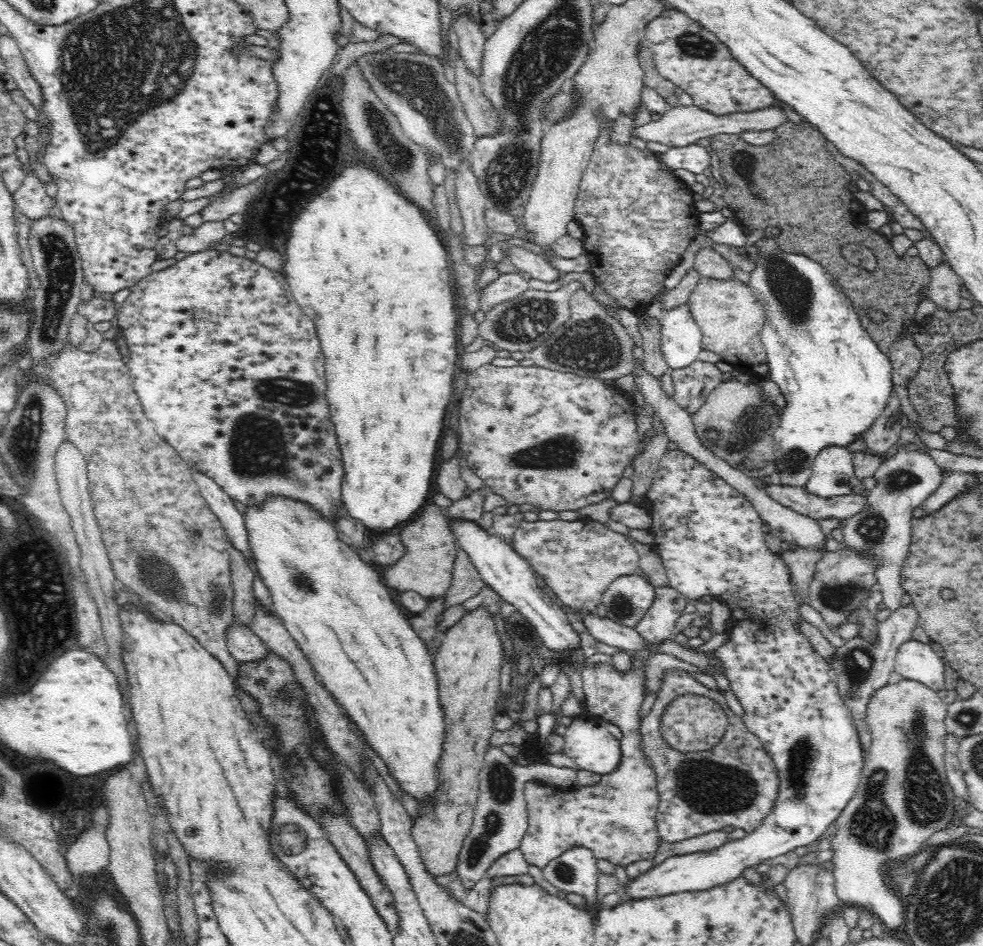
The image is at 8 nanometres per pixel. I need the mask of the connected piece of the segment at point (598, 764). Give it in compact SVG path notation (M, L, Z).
M587 714L572 716L559 728L562 754L578 769L610 772L618 762L619 740L602 723Z

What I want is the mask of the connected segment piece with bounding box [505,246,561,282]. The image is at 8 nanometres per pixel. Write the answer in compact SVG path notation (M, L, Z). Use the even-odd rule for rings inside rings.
M515 246L505 251L505 255L510 258L510 262L512 262L518 270L528 272L528 276L536 278L536 280L552 282L561 277L557 268L554 267L550 261L544 260L532 251L527 251L526 249Z

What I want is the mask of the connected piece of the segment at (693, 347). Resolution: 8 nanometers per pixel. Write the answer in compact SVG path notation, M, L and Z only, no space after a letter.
M676 307L659 315L659 351L670 368L691 363L700 352L699 330L687 316L684 307Z

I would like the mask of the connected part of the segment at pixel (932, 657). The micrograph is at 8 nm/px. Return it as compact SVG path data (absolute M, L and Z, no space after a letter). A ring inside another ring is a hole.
M912 637L904 639L896 643L891 654L891 668L898 672L902 678L917 680L931 689L944 689L944 666L946 664L942 658L936 653L933 646L922 643Z

